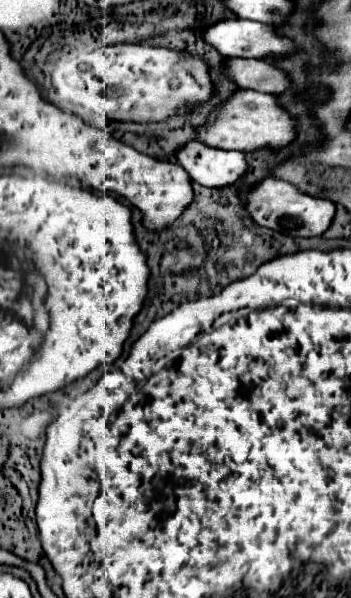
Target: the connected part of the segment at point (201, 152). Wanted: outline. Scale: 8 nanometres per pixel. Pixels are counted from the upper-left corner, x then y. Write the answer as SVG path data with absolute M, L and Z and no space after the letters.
M187 141L175 151L175 157L189 177L205 187L237 185L239 177L247 169L245 155L241 151L209 147L201 141Z

